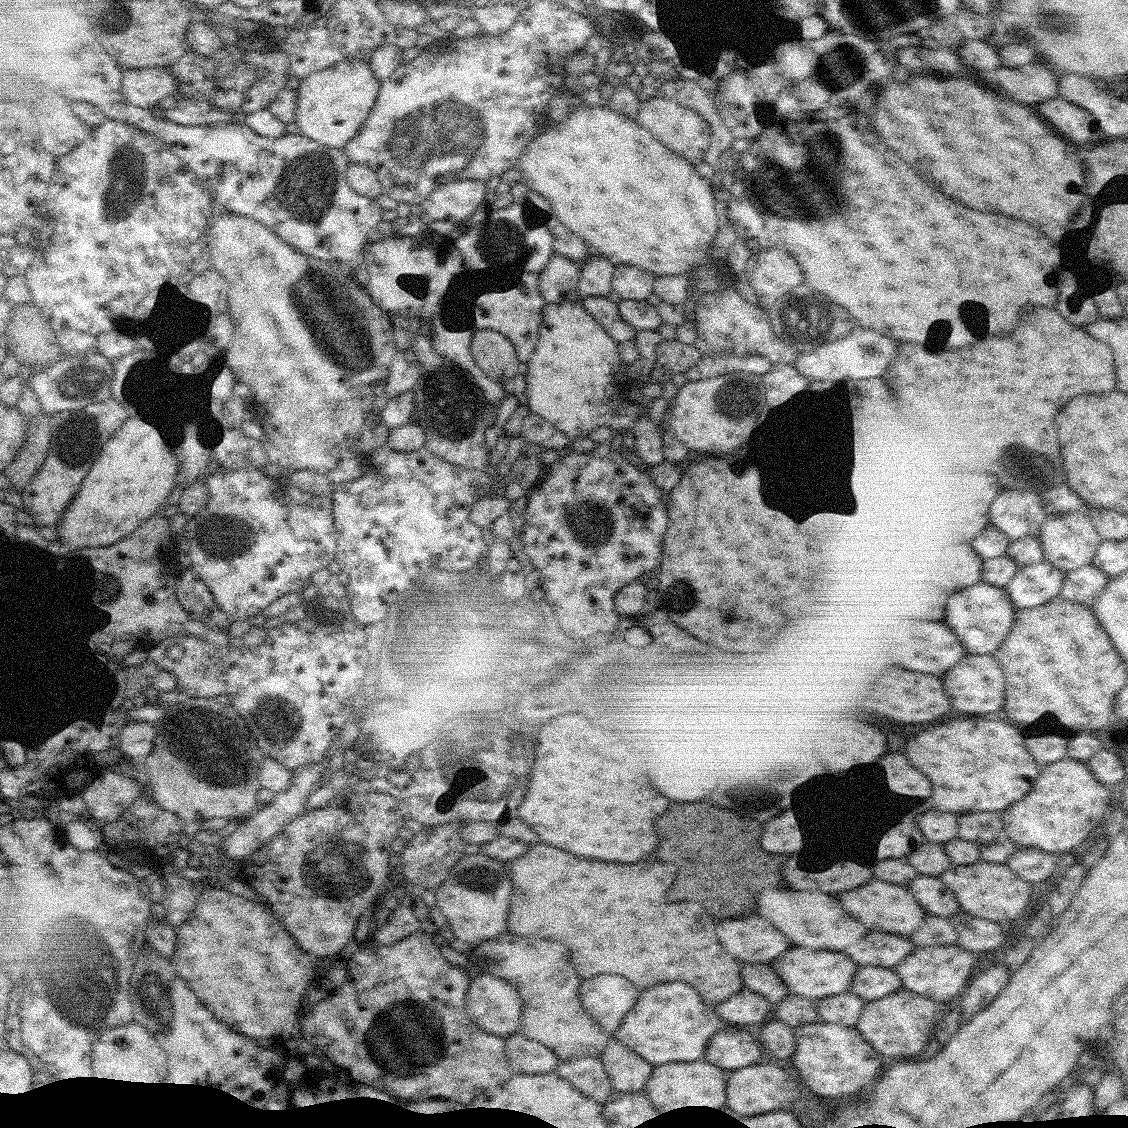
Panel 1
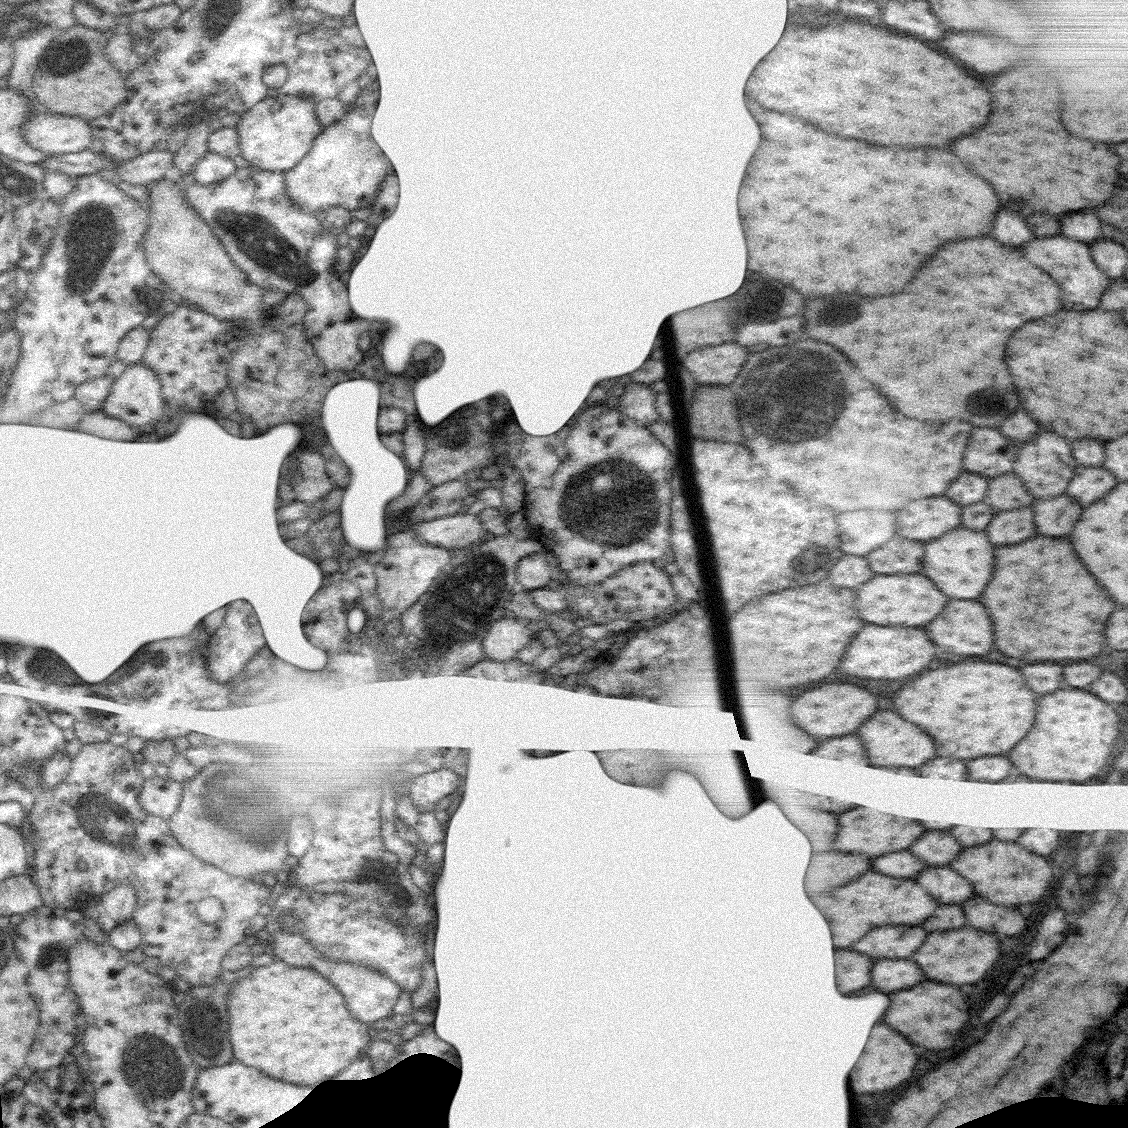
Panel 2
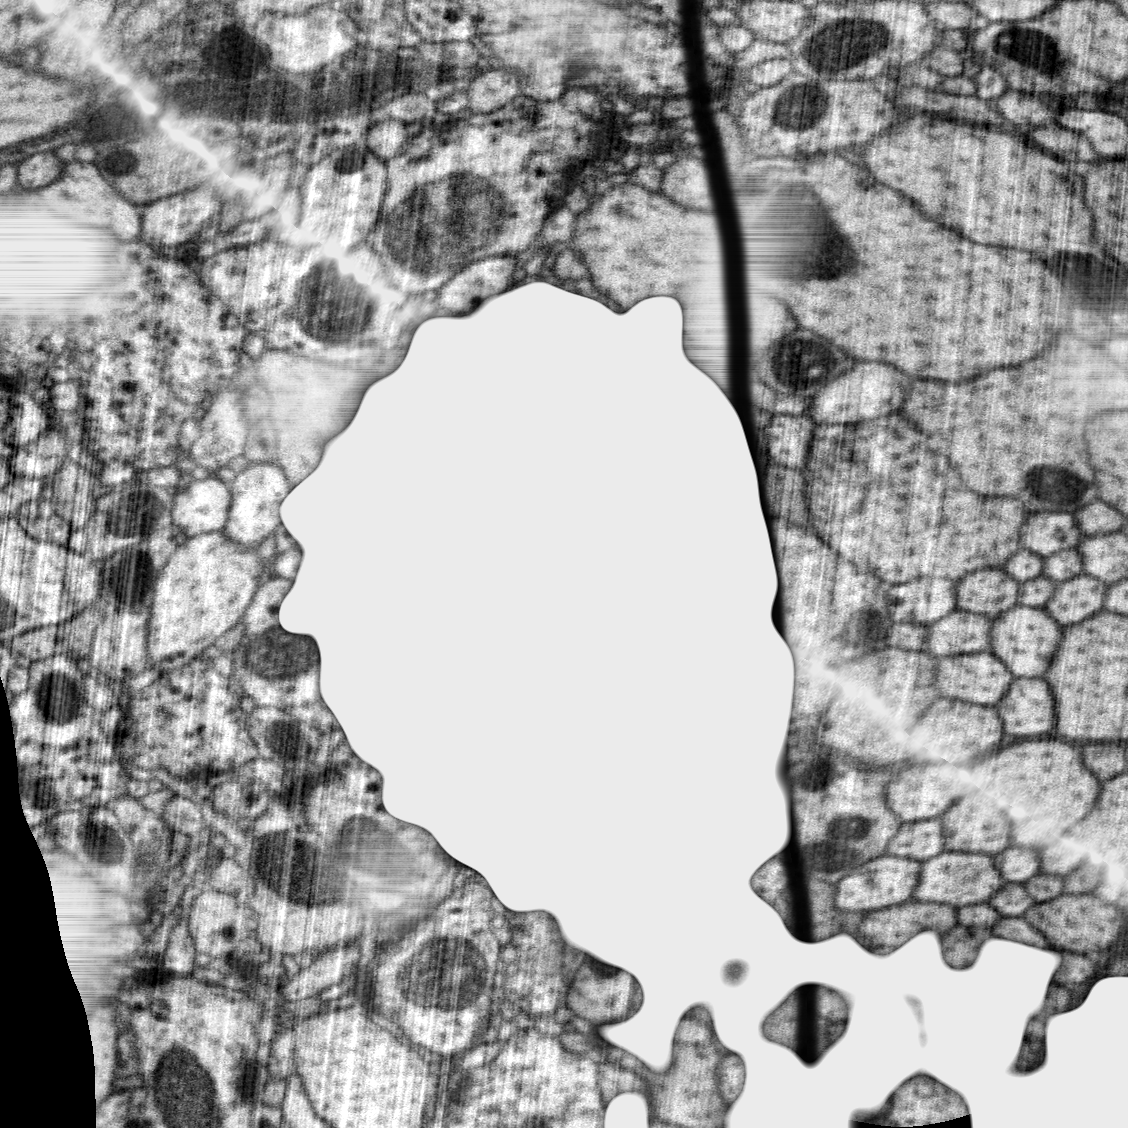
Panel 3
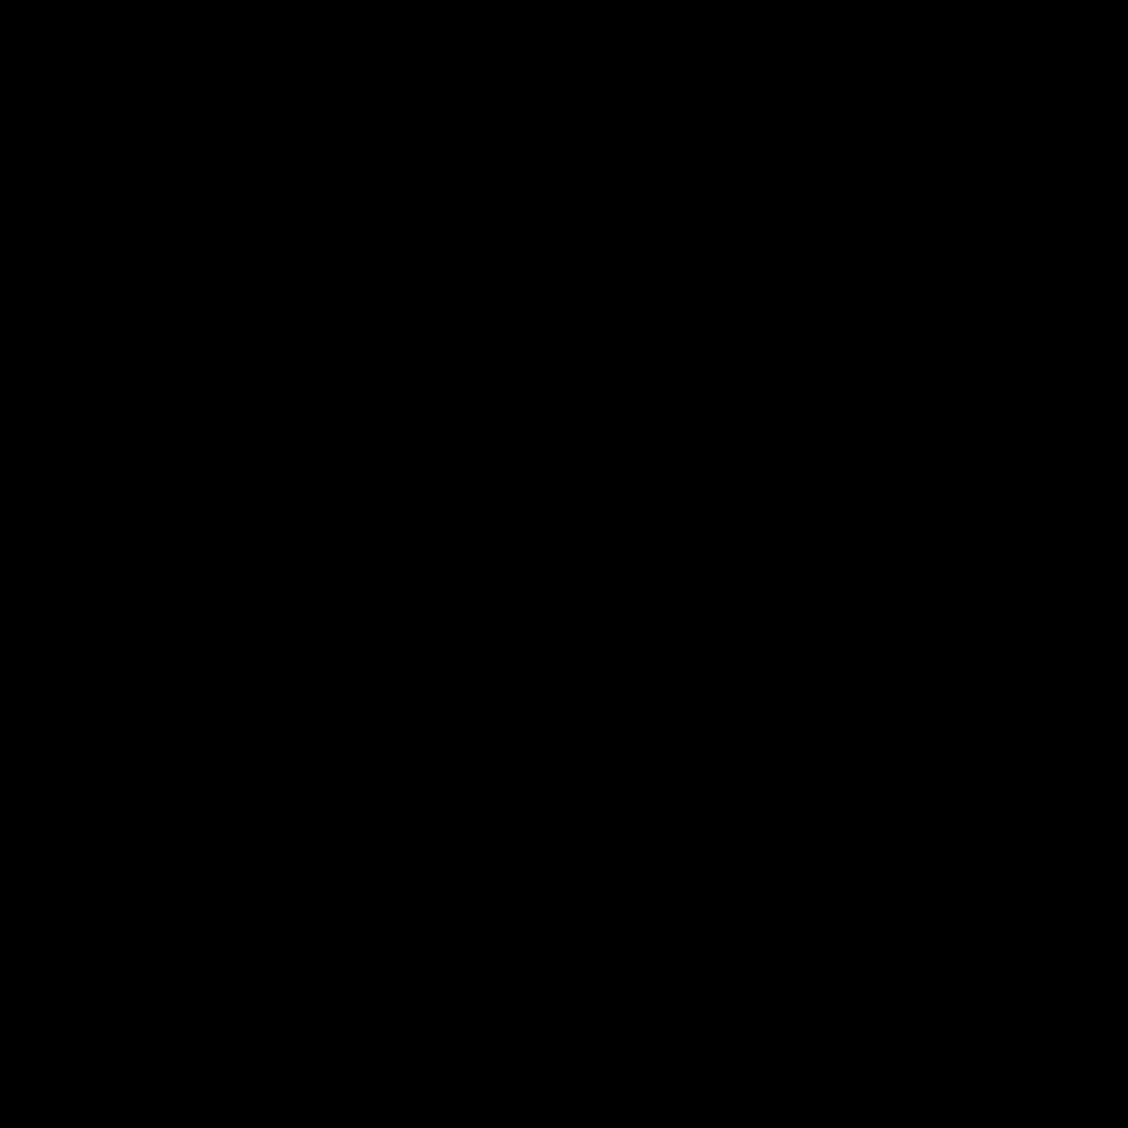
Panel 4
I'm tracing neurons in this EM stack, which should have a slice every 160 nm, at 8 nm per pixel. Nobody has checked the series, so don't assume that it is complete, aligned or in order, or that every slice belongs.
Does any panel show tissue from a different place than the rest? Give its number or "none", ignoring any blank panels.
none

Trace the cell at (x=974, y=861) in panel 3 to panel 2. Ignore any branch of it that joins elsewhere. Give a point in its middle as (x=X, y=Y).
(x=873, y=829)

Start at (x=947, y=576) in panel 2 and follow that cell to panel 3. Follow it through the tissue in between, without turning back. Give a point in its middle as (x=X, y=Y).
(x=1026, y=639)

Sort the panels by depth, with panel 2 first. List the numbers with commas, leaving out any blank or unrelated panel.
2, 1, 3

